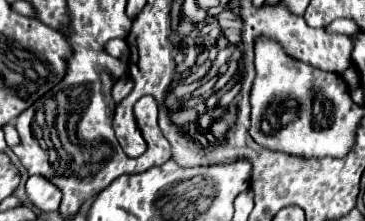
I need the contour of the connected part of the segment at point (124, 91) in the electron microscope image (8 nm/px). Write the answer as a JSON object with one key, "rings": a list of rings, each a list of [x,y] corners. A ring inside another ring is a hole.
{"rings":[[[123,77],[123,79],[119,79],[117,83],[115,83],[115,87],[113,87],[113,99],[119,103],[123,97],[127,97],[129,95],[129,91],[131,91],[131,79],[129,77]]]}

